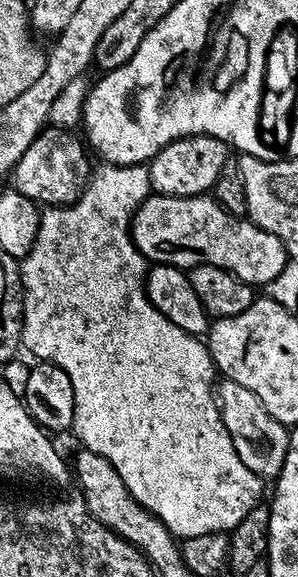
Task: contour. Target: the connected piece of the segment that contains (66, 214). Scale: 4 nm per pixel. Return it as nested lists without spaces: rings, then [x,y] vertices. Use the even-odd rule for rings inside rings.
[[[101,163],[91,173],[91,177],[88,184],[84,188],[84,192],[75,202],[64,207],[45,207],[40,213],[40,229],[37,232],[36,241],[33,244],[33,248],[29,250],[29,254],[24,259],[20,260],[20,273],[22,274],[22,282],[24,283],[24,329],[20,335],[23,347],[29,348],[37,357],[35,358],[40,362],[47,362],[49,364],[56,364],[62,370],[66,370],[66,374],[70,378],[70,386],[74,386],[74,418],[72,419],[72,428],[76,436],[81,441],[79,442],[83,447],[88,448],[94,454],[98,454],[102,458],[106,458],[106,462],[110,462],[110,466],[114,466],[114,470],[118,470],[118,478],[122,478],[122,482],[126,486],[126,490],[132,497],[146,509],[147,512],[152,512],[155,516],[158,515],[158,508],[164,510],[164,502],[166,500],[184,500],[184,528],[209,528],[212,532],[224,532],[224,520],[236,520],[242,522],[242,518],[246,514],[250,514],[250,510],[253,506],[261,503],[262,496],[260,491],[263,490],[265,481],[261,477],[254,475],[245,464],[238,458],[238,450],[234,450],[234,442],[230,438],[230,434],[226,430],[226,426],[222,422],[220,417],[220,405],[217,397],[214,395],[214,381],[217,379],[218,372],[212,363],[211,356],[207,354],[201,354],[201,356],[180,356],[180,348],[176,344],[168,344],[168,332],[170,333],[170,325],[157,308],[154,307],[148,301],[148,294],[146,291],[146,273],[150,267],[149,261],[145,260],[144,255],[141,254],[136,245],[132,243],[132,215],[136,212],[136,207],[148,195],[150,195],[150,185],[148,183],[148,169],[143,164],[125,164],[123,166],[119,164],[106,164]]]

